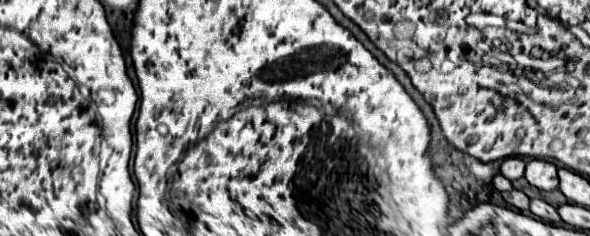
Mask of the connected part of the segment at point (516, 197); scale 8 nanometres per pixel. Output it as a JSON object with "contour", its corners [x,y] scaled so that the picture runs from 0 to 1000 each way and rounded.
{"contour":[[[868,801],[868,809],[858,809],[858,818],[851,818],[851,835],[854,835],[854,852],[858,852],[858,860],[864,860],[868,877],[881,886],[885,903],[895,903],[898,843],[895,843],[895,835],[892,835],[885,809],[878,809],[878,801]]]}

